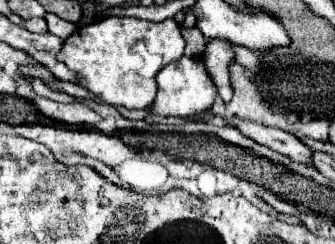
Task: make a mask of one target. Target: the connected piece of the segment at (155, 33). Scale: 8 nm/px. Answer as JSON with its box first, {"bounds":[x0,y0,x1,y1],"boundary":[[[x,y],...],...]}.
{"bounds":[58,16,184,110],"boundary":[[[106,16],[68,36],[58,60],[76,72],[80,76],[80,84],[106,104],[140,110],[156,98],[156,74],[182,54],[184,38],[174,20],[148,22],[140,18]]]}

